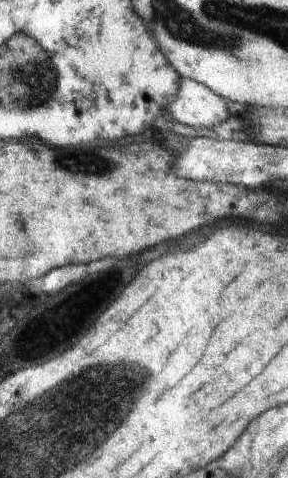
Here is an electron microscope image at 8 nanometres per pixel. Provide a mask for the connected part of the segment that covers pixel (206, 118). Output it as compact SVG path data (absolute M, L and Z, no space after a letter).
M181 78L178 90L167 110L174 121L189 127L219 127L229 116L229 105L225 98L214 94L202 83Z

